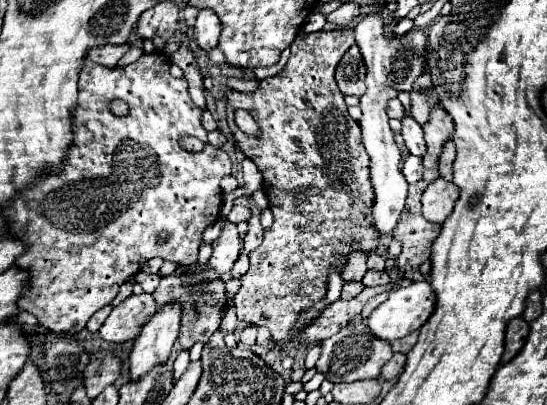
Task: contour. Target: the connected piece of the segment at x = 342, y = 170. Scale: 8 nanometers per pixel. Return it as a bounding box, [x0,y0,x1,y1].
[226,29,378,343]

